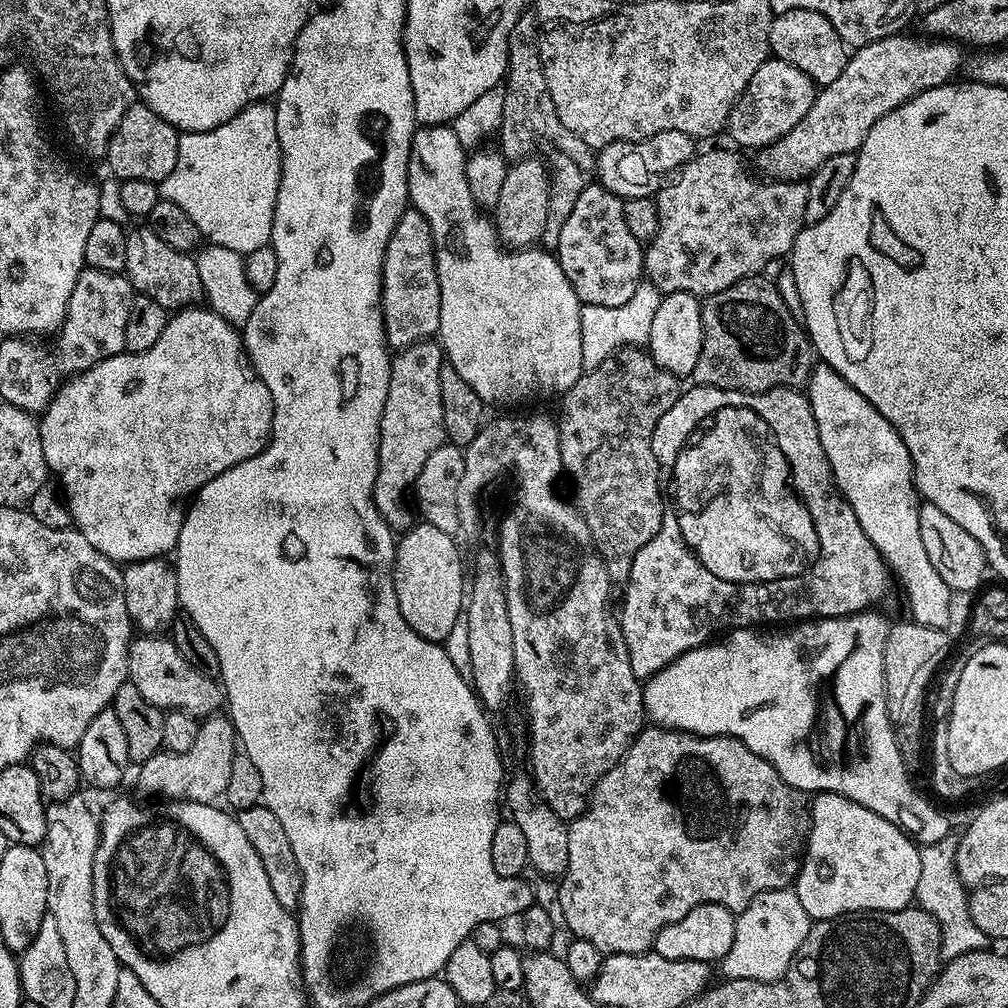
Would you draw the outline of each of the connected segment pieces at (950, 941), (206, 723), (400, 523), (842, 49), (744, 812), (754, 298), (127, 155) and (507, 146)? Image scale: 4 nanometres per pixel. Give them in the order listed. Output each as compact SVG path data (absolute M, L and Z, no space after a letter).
M945 838L933 844L923 845L920 848L920 861L922 862L922 875L918 878L915 903L925 908L938 922L942 934L941 961L947 962L967 952L987 949L990 937L982 934L978 926L974 926L974 918L970 918L968 909L969 893L965 885L960 883L960 875L956 872L956 840Z
M213 714L200 720L198 739L190 750L181 752L158 751L154 758L139 765L136 784L148 796L160 796L165 801L189 800L203 804L216 804L223 797L230 766L238 751L238 737L231 719L224 714Z
M435 339L419 340L409 348L401 348L392 356L390 394L386 394L386 406L382 410L380 423L380 465L376 479L376 508L380 517L393 530L407 530L414 523L413 509L408 509L410 493L416 487L416 480L426 464L426 458L446 442L444 419L442 418L442 390L438 386L438 374L446 363L444 349Z
M801 8L773 15L768 47L775 59L798 66L798 70L802 70L802 74L806 74L818 86L834 82L834 78L842 74L850 55L849 45L844 43L838 30L834 30L830 18Z
M659 726L645 727L643 732L636 736L636 740L628 753L613 766L592 789L588 807L581 816L568 824L568 841L570 842L570 858L564 871L559 877L560 884L560 912L562 924L572 931L571 935L577 940L594 942L598 950L605 954L632 954L638 955L649 951L656 943L656 935L670 922L678 922L678 918L686 918L690 910L699 904L721 904L739 914L750 906L758 894L775 888L787 888L795 881L800 873L808 843L808 830L812 827L812 814L809 801L805 793L794 786L787 784L762 758L758 758L740 740L732 736L695 736L692 732L678 732L675 728Z
M745 278L726 290L703 297L702 354L691 379L698 384L739 392L768 392L772 388L803 389L814 367L814 349L801 321L782 302L775 283Z
M134 102L126 110L126 114L122 114L122 122L118 122L118 130L114 130L110 138L106 163L109 170L116 175L117 181L165 180L178 162L180 138L181 133L174 126L170 126L170 122L158 118L158 114L154 114L154 110L144 104Z
M525 10L518 22L514 22L514 30L510 30L508 71L502 91L504 105L498 151L509 162L537 156L548 165L550 206L542 244L545 249L552 250L558 242L562 222L570 218L570 210L574 210L574 202L578 202L578 194L593 183L594 152L586 146L586 142L582 142L582 138L570 134L570 130L562 126L562 118L558 118L554 110L554 98L550 98L550 86L546 86L546 74L540 57L540 21L535 11Z

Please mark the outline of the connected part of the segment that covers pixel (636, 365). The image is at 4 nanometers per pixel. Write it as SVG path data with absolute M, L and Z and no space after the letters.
M640 346L620 348L606 362L597 368L589 368L581 374L578 382L564 393L560 404L560 453L564 463L564 476L572 479L572 488L576 491L574 503L608 571L608 579L613 582L627 581L634 554L654 534L658 534L664 522L666 509L660 501L660 463L654 458L652 435L658 418L674 406L682 391L681 381L670 370L662 370L658 362Z

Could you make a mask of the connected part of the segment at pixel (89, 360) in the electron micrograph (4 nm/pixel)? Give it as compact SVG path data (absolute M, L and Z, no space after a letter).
M85 267L78 282L74 282L66 318L51 341L52 352L44 352L36 360L37 382L44 388L55 390L65 378L90 370L106 358L121 355L125 351L126 321L133 295L134 289L127 276Z

